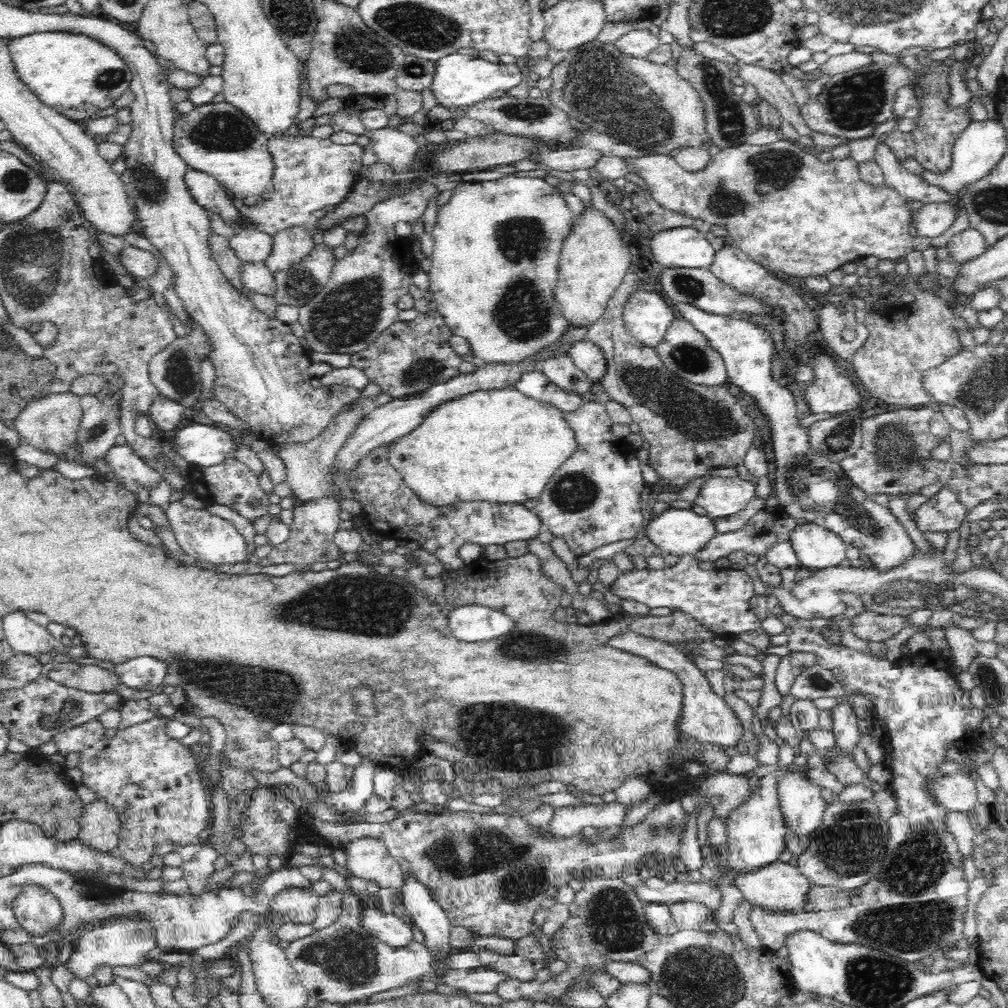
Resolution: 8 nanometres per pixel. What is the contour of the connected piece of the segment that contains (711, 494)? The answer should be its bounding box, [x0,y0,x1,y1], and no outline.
[694,476,756,518]

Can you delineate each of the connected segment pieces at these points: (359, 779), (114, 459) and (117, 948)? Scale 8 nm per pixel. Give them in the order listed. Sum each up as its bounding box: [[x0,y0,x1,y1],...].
[[319,756,380,812],[105,442,165,491],[65,915,158,980]]

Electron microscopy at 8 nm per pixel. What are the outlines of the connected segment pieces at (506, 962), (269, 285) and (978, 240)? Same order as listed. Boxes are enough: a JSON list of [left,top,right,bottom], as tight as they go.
[[478,950,536,983],[239,261,276,296],[945,228,986,269]]

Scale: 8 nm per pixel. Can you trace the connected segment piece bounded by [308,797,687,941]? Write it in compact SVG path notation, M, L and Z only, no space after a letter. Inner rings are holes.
M666 797L645 816L642 822L634 824L634 826L619 827L618 838L612 839L611 841L606 841L605 839L596 841L595 843L589 843L585 839L582 839L580 835L570 836L570 838L546 838L543 836L543 832L540 833L536 827L531 826L526 821L525 816L522 817L508 813L500 814L495 812L480 813L475 811L471 812L470 814L466 813L465 811L454 812L452 816L448 816L447 814L437 814L437 812L423 814L417 812L416 809L414 809L414 805L408 807L406 810L400 811L398 818L389 822L339 824L319 820L318 818L312 818L312 822L308 823L308 830L310 830L310 834L317 834L317 836L321 836L321 838L324 838L324 840L329 844L338 847L340 847L342 843L352 842L352 840L355 841L358 839L375 839L384 841L384 844L391 853L392 858L401 866L402 870L416 875L416 877L418 877L418 881L430 887L434 900L436 900L436 902L438 902L438 904L444 909L444 912L447 914L448 920L450 921L452 927L465 926L480 936L498 936L500 938L509 938L515 941L516 939L531 934L531 930L534 928L534 913L546 898L546 891L548 888L550 886L566 884L570 878L576 878L576 880L580 880L581 876L583 876L584 872L586 872L588 868L598 867L598 869L600 869L600 873L602 873L602 875L606 878L614 878L616 876L621 877L624 873L635 872L638 874L640 870L641 858L645 854L648 855L657 853L665 860L668 868L673 871L673 868L676 866L678 858L680 857L679 844L681 840L679 840L679 836L684 832L686 821L686 812L682 807L680 799L678 797Z

